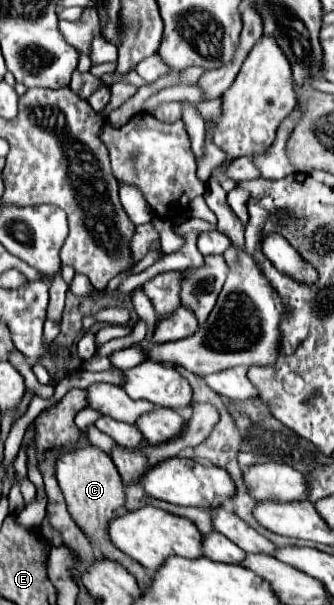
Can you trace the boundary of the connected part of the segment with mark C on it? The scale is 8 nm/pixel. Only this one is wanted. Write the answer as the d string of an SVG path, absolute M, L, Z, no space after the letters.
M83 446L77 450L69 450L63 452L57 460L57 480L59 486L63 490L65 502L67 502L67 510L71 514L71 518L75 520L75 524L81 528L81 532L99 546L101 554L107 560L115 560L121 566L125 566L139 582L139 586L147 588L151 584L151 574L147 574L143 570L143 566L139 566L139 562L127 558L119 548L113 546L109 534L107 534L107 526L109 522L121 514L123 506L123 498L125 498L125 486L121 482L121 476L113 464L113 460L109 458L109 454L105 454L103 450L99 450L97 446Z

